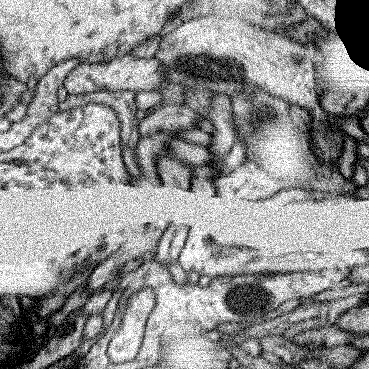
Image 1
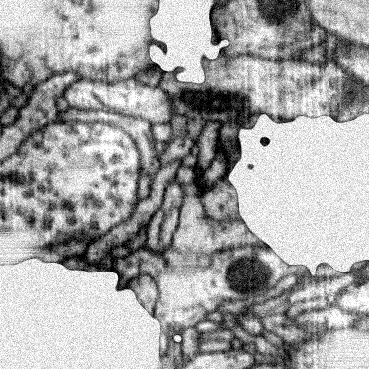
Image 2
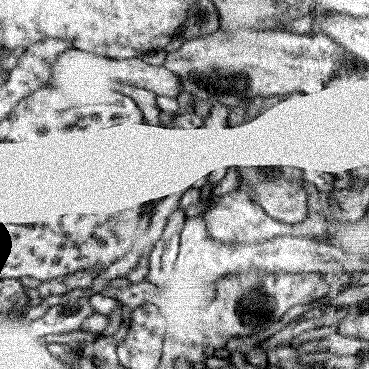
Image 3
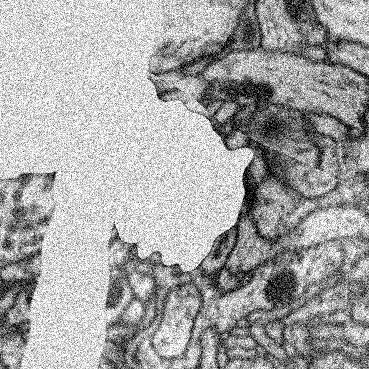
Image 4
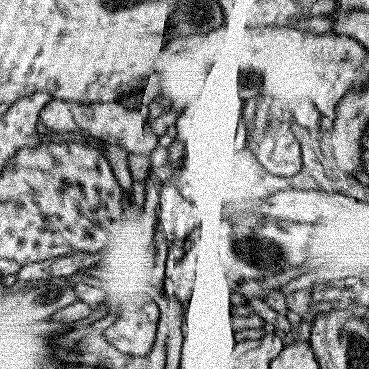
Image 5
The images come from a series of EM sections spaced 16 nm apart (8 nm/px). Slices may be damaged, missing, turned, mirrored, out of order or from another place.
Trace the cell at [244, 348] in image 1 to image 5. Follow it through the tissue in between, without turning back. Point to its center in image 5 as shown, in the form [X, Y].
[277, 300]

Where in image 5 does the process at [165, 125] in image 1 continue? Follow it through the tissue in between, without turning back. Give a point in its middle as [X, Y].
[160, 125]

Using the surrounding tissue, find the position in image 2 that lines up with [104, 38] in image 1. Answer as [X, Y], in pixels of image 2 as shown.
[104, 56]

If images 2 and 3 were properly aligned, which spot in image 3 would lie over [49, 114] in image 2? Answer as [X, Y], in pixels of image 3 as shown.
[41, 77]

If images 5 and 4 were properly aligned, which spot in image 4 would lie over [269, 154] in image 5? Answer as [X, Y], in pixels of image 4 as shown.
[303, 176]

